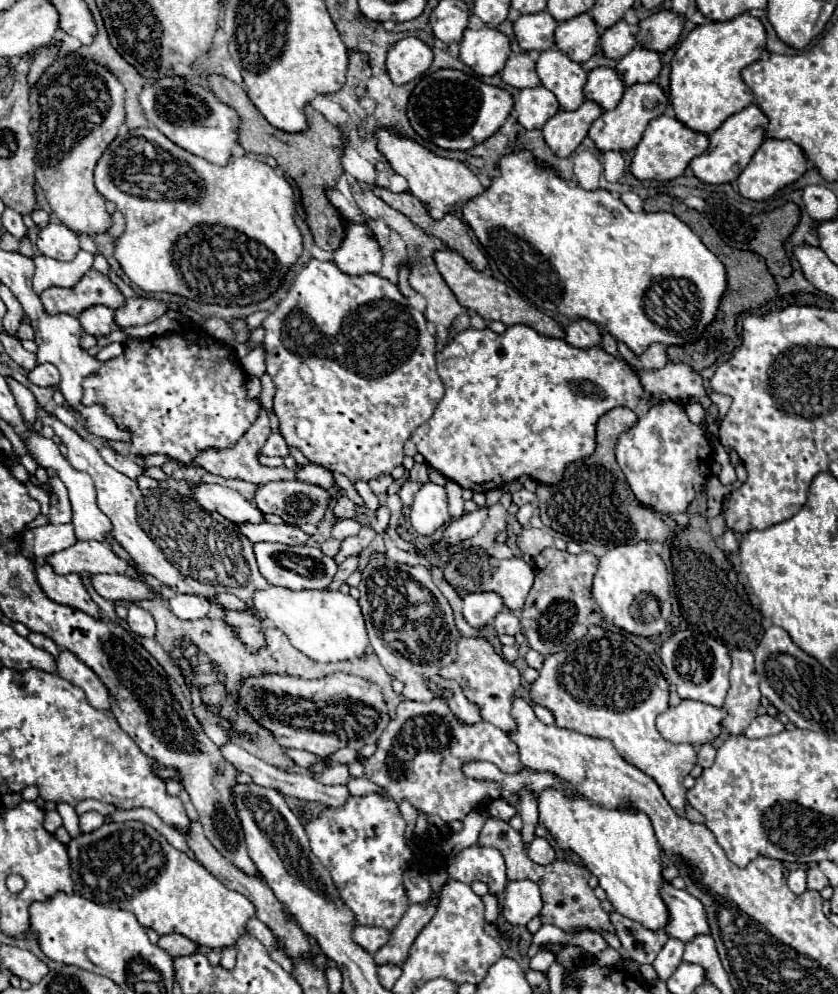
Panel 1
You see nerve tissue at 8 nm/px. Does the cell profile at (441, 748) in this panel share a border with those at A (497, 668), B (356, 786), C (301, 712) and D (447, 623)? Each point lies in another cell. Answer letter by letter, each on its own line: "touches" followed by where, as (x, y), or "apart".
A: touches (495, 725)
B: touches (375, 784)
C: touches (381, 732)
D: touches (447, 707)

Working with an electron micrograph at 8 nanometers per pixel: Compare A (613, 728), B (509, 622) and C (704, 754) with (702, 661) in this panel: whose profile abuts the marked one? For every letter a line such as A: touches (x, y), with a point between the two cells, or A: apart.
A: touches (664, 677)
B: apart
C: apart

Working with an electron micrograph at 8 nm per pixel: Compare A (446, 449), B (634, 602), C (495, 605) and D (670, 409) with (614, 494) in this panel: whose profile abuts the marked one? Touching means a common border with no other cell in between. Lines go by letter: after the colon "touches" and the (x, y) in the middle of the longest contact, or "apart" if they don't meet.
A: touches (593, 444)
B: touches (632, 543)
C: apart
D: touches (625, 478)

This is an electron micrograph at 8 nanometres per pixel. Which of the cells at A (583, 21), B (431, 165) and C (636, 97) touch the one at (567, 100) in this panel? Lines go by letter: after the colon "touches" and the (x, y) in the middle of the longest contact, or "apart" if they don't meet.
A: touches (567, 56)
B: apart
C: apart

